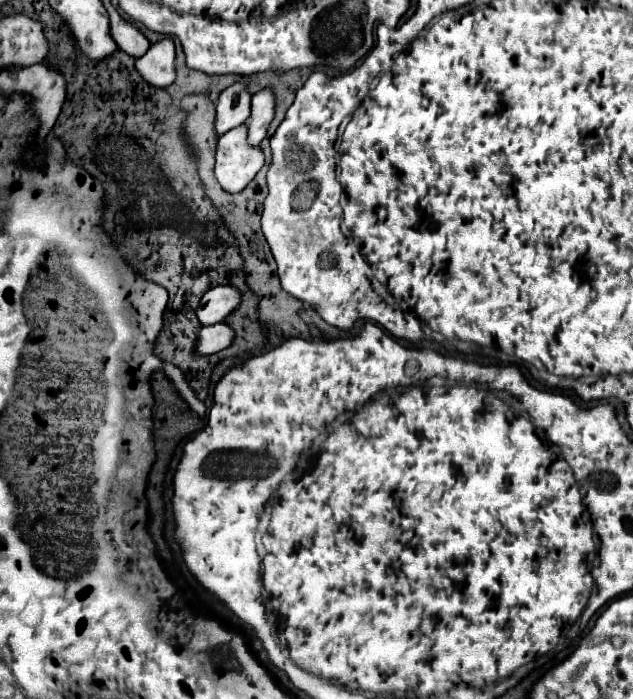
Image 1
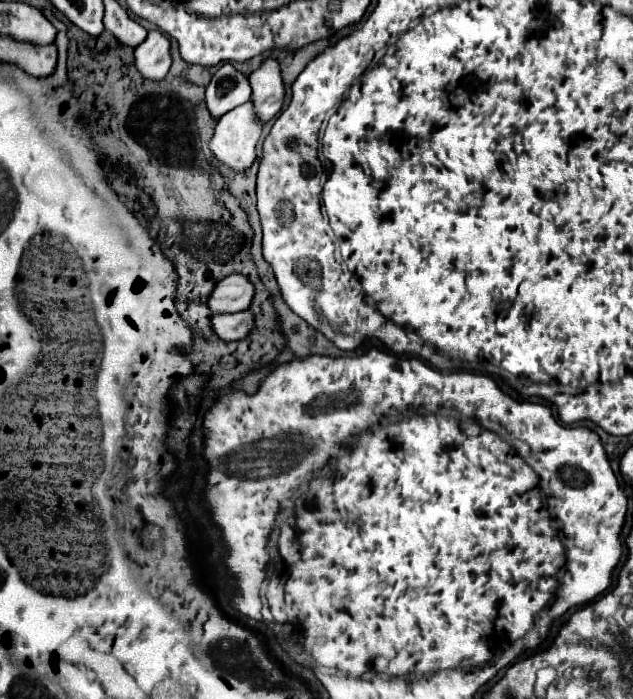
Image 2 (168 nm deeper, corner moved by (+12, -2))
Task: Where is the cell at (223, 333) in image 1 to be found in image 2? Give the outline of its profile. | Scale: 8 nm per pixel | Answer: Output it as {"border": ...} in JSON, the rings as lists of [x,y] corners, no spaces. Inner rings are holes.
{"border":[[[240,311],[240,313],[226,313],[226,315],[214,315],[212,317],[212,331],[222,341],[238,341],[244,339],[252,329],[252,313]]]}

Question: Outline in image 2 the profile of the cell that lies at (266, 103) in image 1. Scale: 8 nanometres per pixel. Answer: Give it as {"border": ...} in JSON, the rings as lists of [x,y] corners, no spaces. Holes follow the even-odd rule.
{"border":[[[266,59],[264,65],[250,75],[250,87],[252,87],[250,101],[254,105],[256,119],[260,123],[270,121],[282,109],[284,101],[284,85],[278,61]]]}

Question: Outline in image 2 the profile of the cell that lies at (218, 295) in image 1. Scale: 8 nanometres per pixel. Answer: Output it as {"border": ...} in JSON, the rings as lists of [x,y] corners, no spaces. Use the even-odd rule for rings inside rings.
{"border":[[[228,275],[208,299],[208,309],[214,313],[236,313],[248,309],[254,295],[254,287],[244,275]]]}

